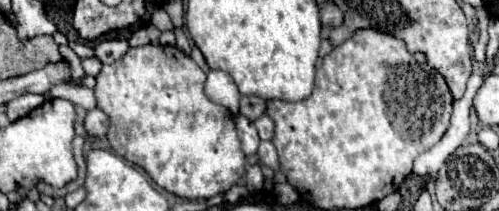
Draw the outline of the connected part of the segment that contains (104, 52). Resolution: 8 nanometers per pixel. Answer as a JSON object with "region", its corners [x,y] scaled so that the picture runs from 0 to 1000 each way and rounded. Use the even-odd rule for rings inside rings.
{"region":[[[228,185],[228,194],[208,194],[192,223],[192,270],[204,299],[228,299],[236,289],[244,261],[253,261],[257,242],[257,194],[244,185]]]}

